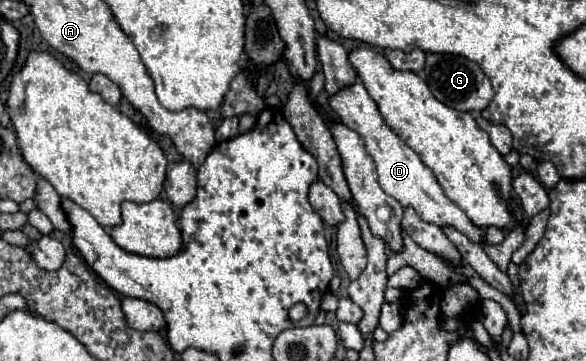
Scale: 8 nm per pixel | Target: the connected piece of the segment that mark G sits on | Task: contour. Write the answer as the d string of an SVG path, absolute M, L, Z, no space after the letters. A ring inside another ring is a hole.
M427 54L425 68L419 76L427 82L429 90L433 92L433 96L439 102L443 102L445 106L451 106L455 110L461 110L461 112L471 112L471 110L481 112L493 100L493 88L491 88L489 78L483 74L483 70L475 62L471 62L463 56Z

